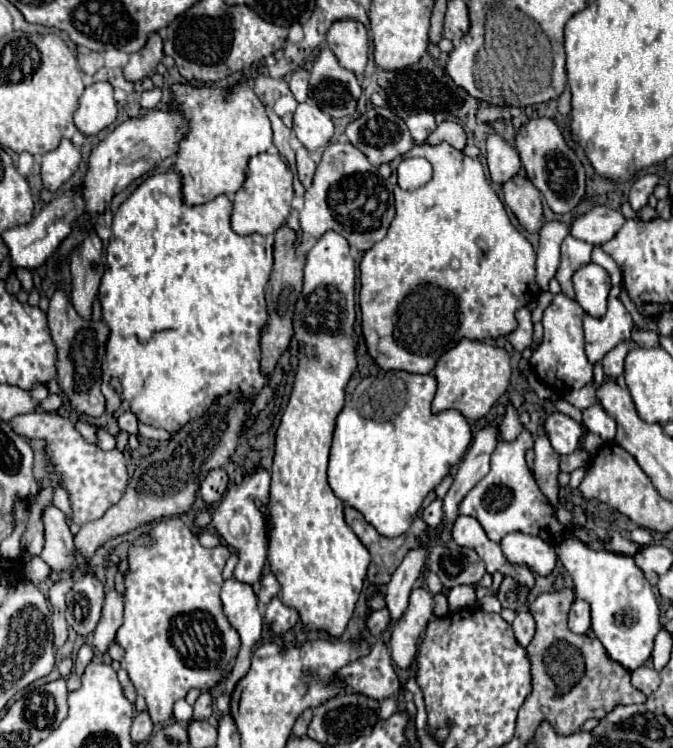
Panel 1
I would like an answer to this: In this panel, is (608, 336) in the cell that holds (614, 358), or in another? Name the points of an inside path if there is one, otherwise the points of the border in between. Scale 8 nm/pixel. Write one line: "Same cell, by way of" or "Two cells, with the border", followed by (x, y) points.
Two cells, with the border (602, 362), (603, 357), (611, 349), (613, 349), (613, 347), (618, 346), (618, 344), (622, 342), (630, 342)

